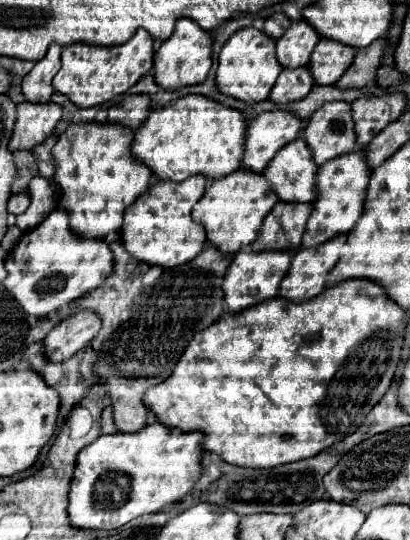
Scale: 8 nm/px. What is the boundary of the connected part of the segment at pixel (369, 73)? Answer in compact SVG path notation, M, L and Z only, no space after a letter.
M376 40L376 44L370 44L368 48L358 48L352 68L348 68L348 72L344 72L344 76L336 82L336 86L364 88L368 82L372 82L378 74L384 48L386 48L386 40Z

